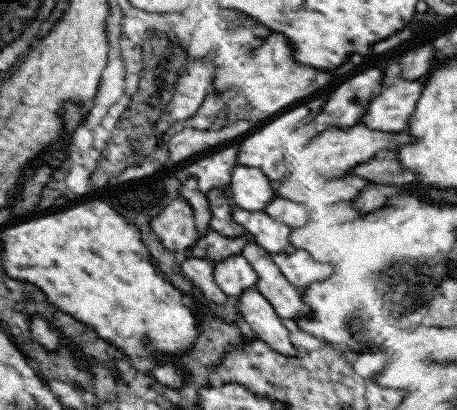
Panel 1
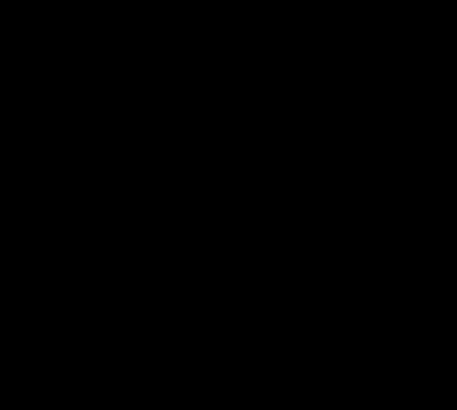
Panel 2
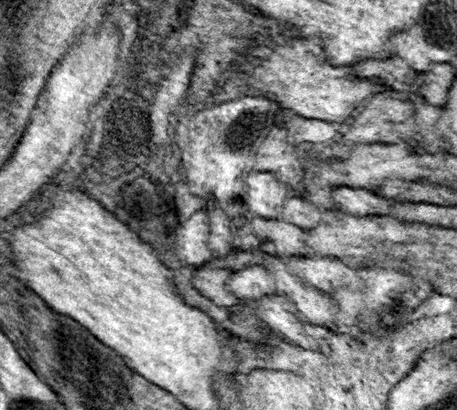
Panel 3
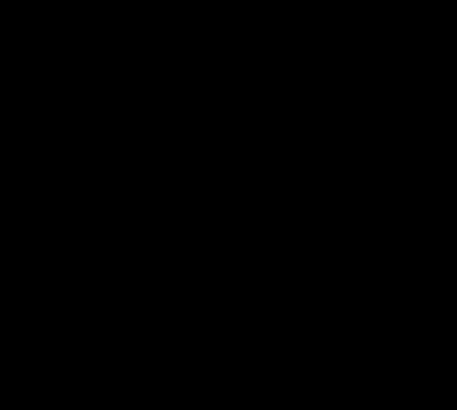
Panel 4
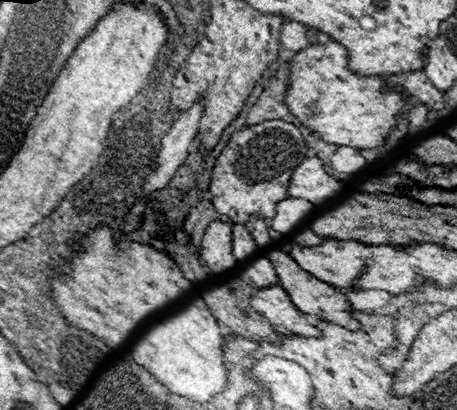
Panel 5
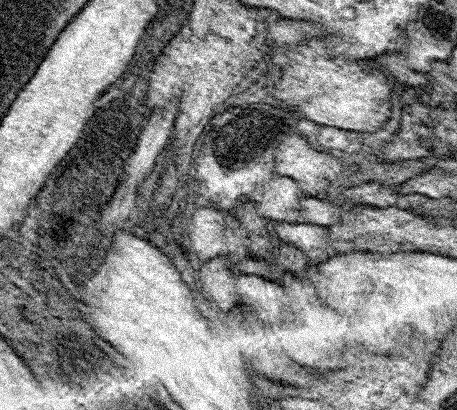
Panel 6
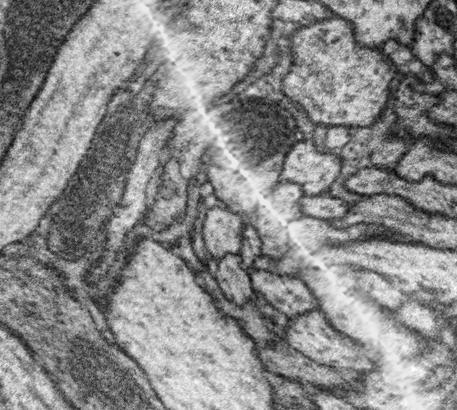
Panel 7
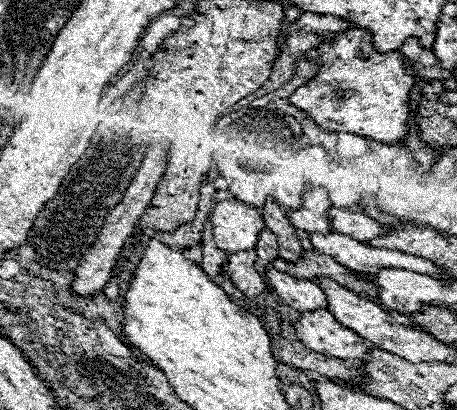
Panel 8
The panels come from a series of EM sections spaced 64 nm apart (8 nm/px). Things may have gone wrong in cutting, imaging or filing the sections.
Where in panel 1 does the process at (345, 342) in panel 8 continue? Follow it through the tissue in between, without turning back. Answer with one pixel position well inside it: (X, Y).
(263, 321)

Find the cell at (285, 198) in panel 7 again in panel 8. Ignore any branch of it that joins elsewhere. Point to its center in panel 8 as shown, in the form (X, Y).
(314, 215)

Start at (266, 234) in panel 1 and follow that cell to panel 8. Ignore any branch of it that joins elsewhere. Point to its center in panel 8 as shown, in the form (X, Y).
(349, 251)

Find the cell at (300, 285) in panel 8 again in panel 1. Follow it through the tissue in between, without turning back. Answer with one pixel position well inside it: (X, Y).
(232, 276)

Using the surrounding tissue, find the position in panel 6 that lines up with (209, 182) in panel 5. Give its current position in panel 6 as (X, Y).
(189, 168)

